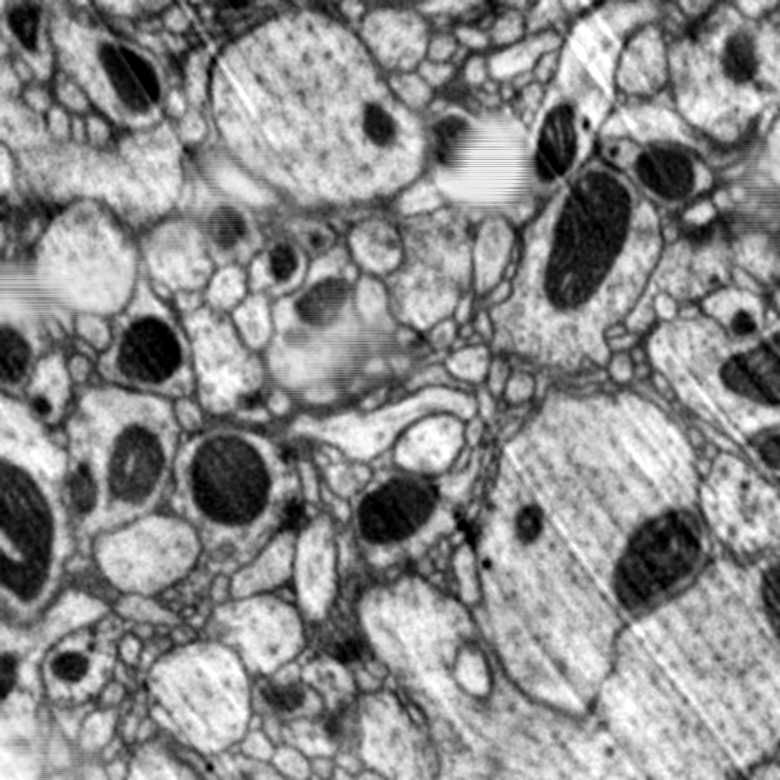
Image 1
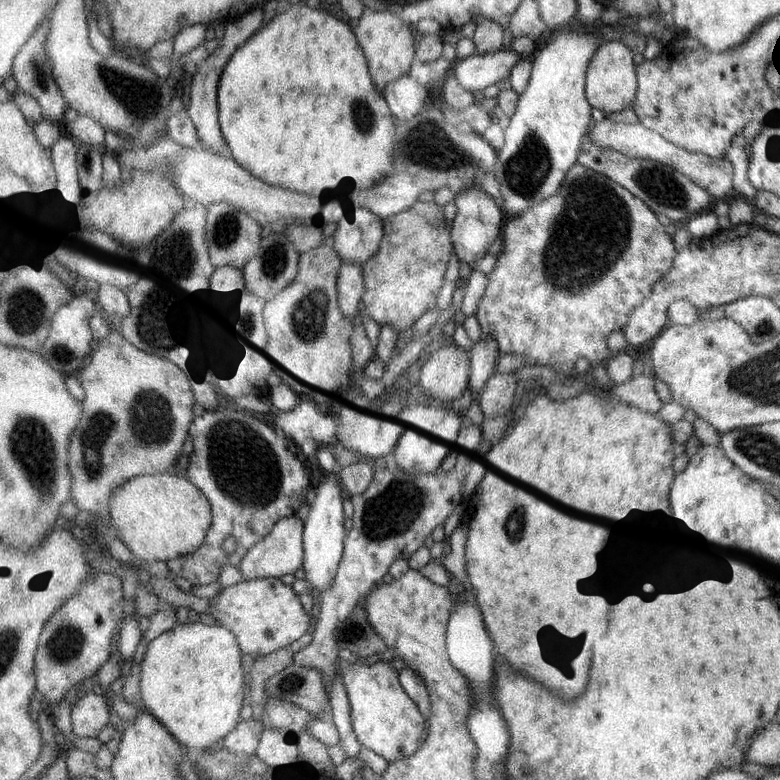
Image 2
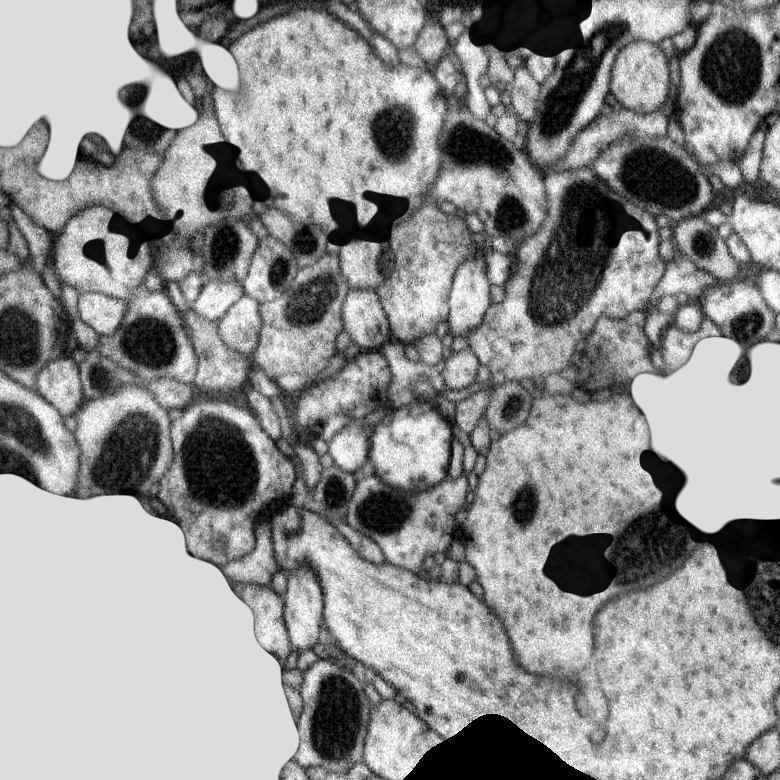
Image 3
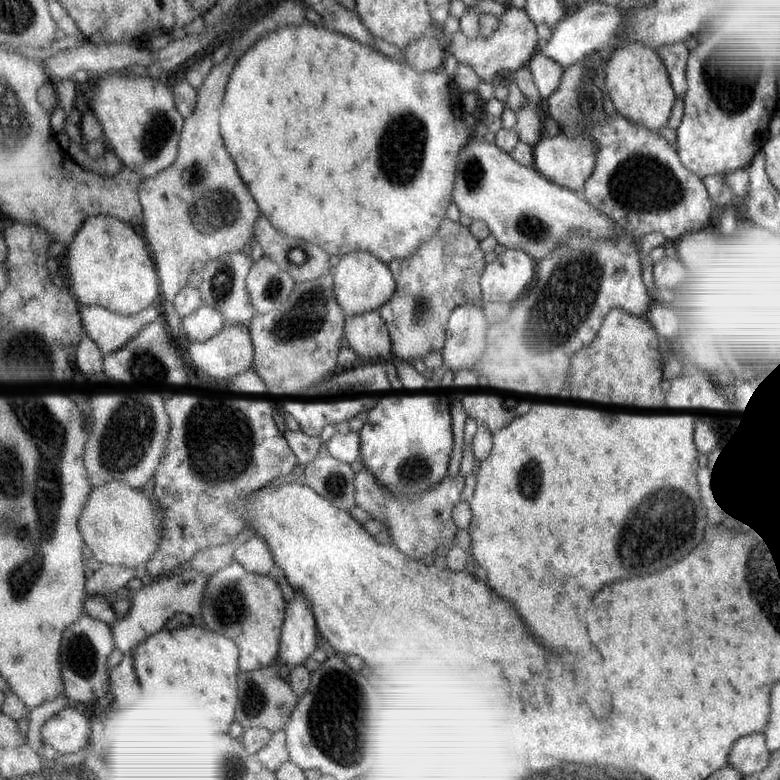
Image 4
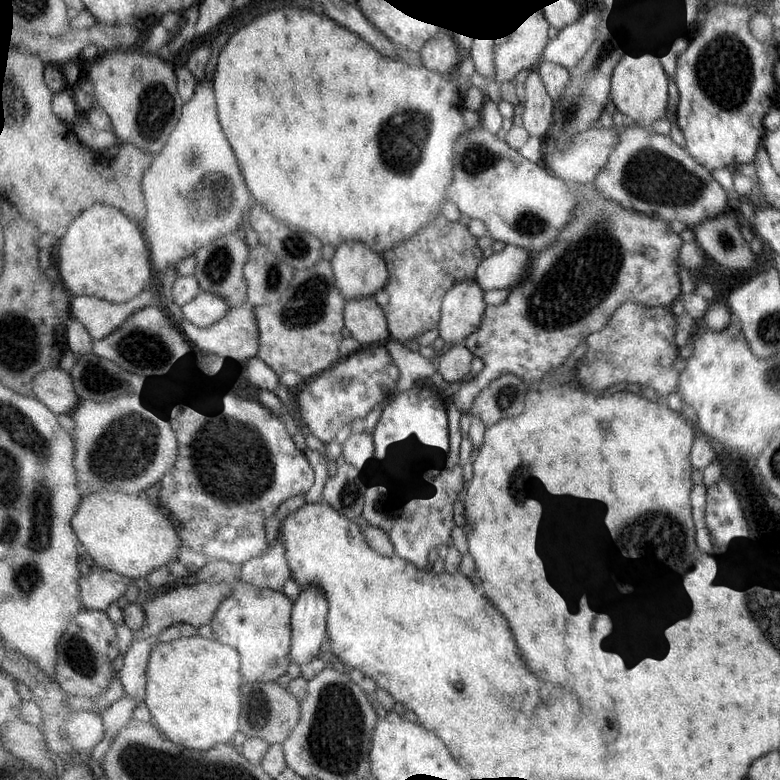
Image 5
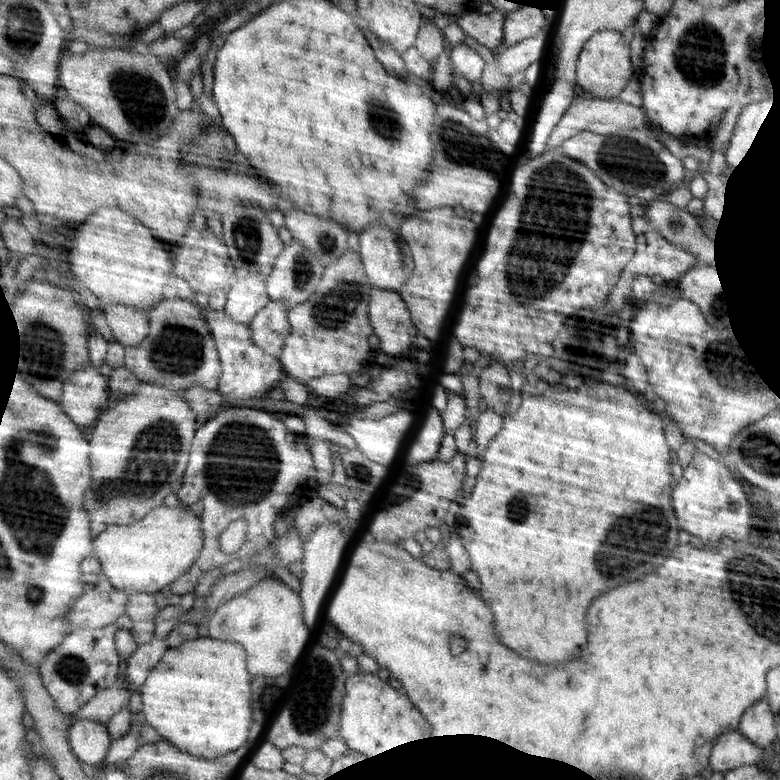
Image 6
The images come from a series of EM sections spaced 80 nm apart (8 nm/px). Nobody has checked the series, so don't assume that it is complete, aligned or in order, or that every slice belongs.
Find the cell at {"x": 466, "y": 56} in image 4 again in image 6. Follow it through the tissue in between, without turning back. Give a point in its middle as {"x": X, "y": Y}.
{"x": 531, "y": 22}

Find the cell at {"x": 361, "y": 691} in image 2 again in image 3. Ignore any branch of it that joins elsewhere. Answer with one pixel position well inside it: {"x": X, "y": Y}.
{"x": 401, "y": 748}

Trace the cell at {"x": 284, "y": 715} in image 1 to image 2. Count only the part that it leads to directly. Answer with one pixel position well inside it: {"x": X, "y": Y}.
{"x": 305, "y": 686}

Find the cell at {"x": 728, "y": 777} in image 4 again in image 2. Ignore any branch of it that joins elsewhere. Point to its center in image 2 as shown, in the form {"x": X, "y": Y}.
{"x": 771, "y": 746}

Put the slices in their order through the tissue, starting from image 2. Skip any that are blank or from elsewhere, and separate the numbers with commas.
2, 1, 6, 3, 5, 4

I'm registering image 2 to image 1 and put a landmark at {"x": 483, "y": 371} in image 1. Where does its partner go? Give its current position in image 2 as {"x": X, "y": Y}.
{"x": 462, "y": 381}

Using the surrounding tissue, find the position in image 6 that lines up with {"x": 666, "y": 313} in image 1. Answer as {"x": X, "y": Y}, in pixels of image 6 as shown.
{"x": 643, "y": 291}

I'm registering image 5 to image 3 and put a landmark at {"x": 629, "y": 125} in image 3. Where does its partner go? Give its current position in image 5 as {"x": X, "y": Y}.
{"x": 633, "y": 130}

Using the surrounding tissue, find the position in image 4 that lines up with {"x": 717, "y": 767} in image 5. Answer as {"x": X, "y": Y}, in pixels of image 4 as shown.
{"x": 706, "y": 746}

